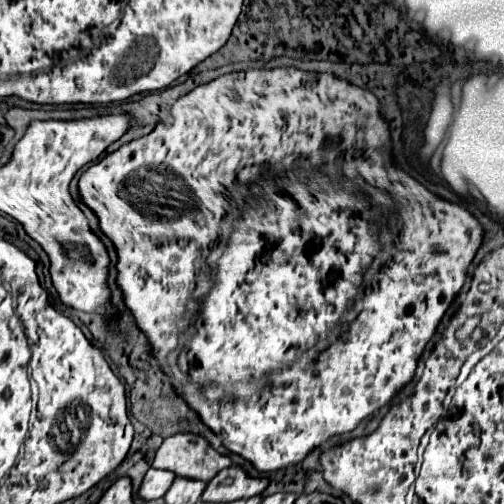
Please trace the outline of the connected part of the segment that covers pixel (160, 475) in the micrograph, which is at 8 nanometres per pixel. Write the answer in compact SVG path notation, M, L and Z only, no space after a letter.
M150 468L142 480L142 486L140 486L140 496L144 500L156 500L156 498L162 498L168 488L172 486L174 482L174 472L166 472L166 470L156 470L156 468Z

